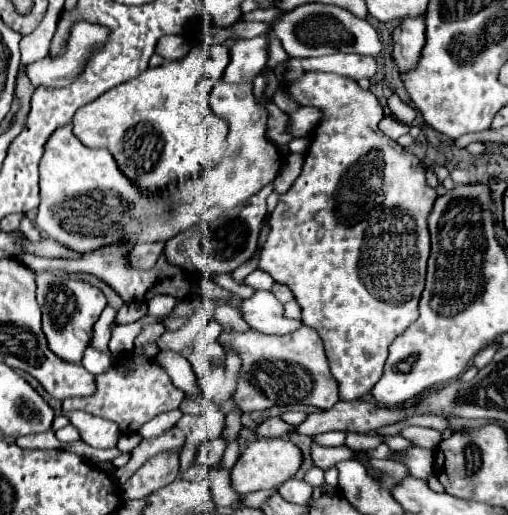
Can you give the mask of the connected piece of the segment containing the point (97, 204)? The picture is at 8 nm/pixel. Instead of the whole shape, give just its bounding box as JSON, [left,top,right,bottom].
[35,83,281,253]

